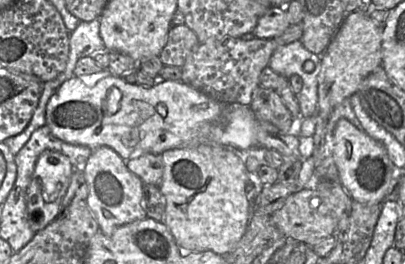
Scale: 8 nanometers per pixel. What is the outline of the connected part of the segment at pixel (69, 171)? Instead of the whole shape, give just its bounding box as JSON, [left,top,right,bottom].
[27,150,74,232]

